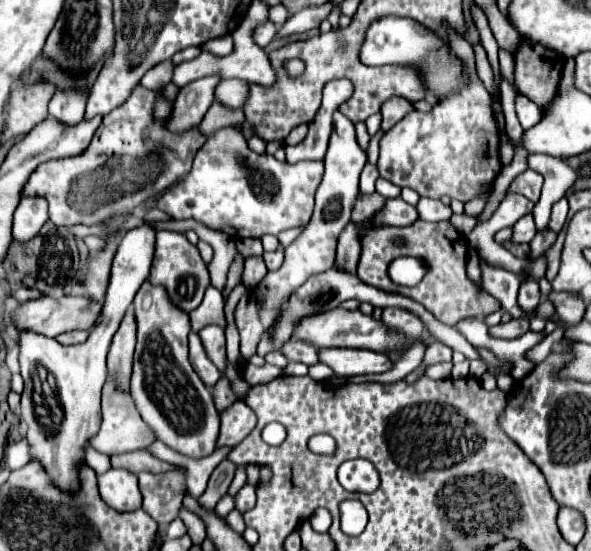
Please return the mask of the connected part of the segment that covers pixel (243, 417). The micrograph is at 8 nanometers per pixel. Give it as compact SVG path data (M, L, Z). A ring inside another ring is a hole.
M235 402L221 414L221 432L219 432L217 448L221 448L221 446L233 448L233 446L241 444L245 440L245 436L249 436L249 432L253 432L255 424L257 424L255 412L247 404Z

